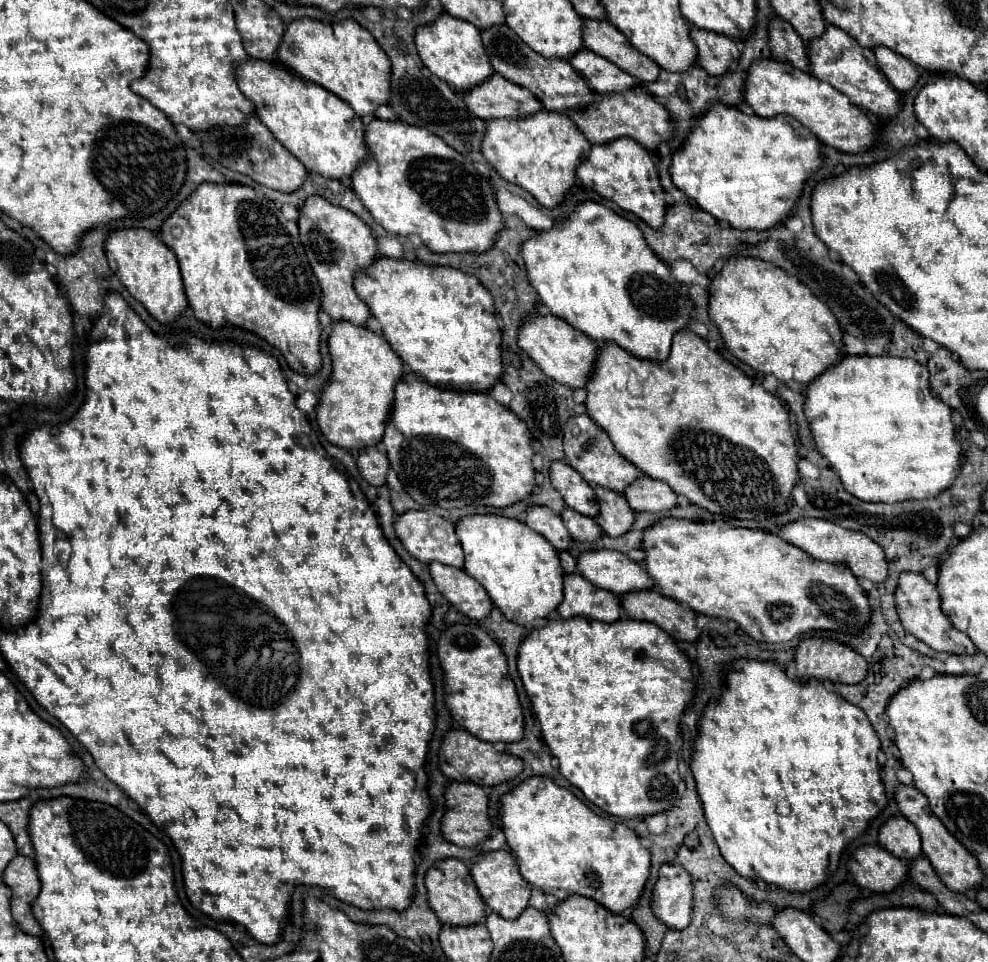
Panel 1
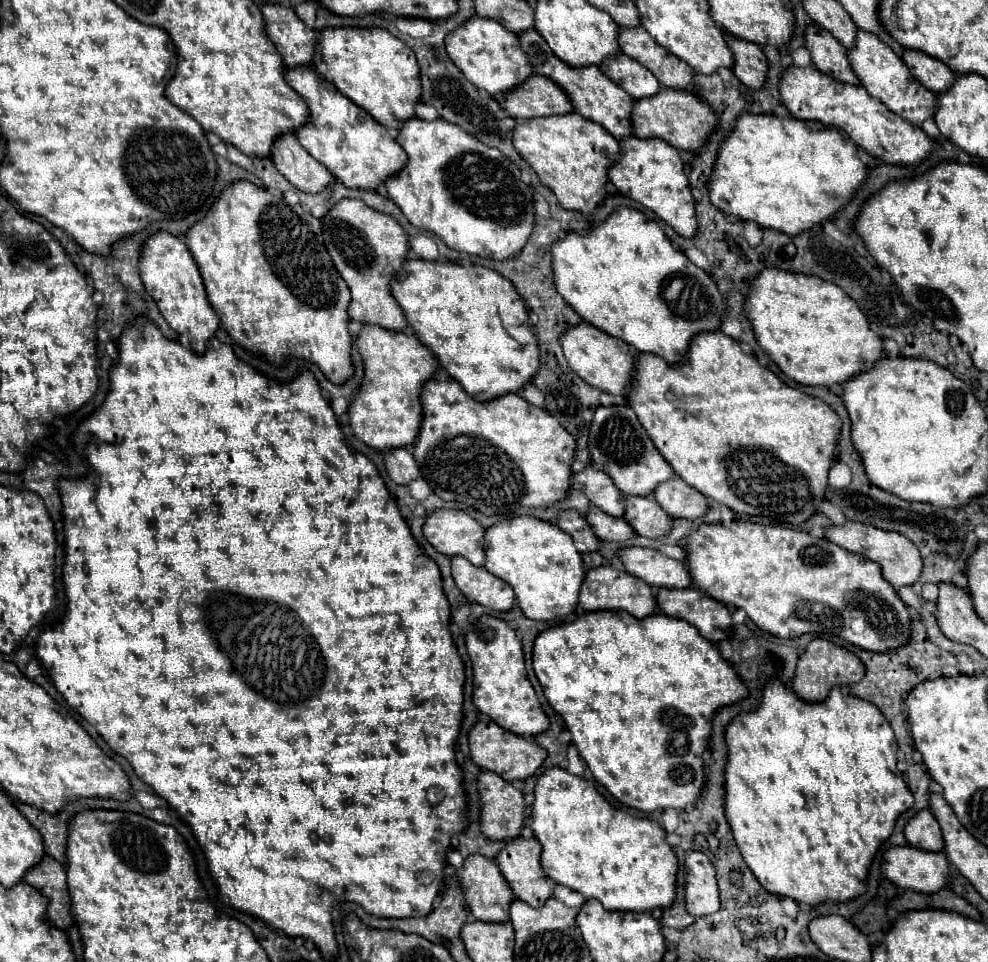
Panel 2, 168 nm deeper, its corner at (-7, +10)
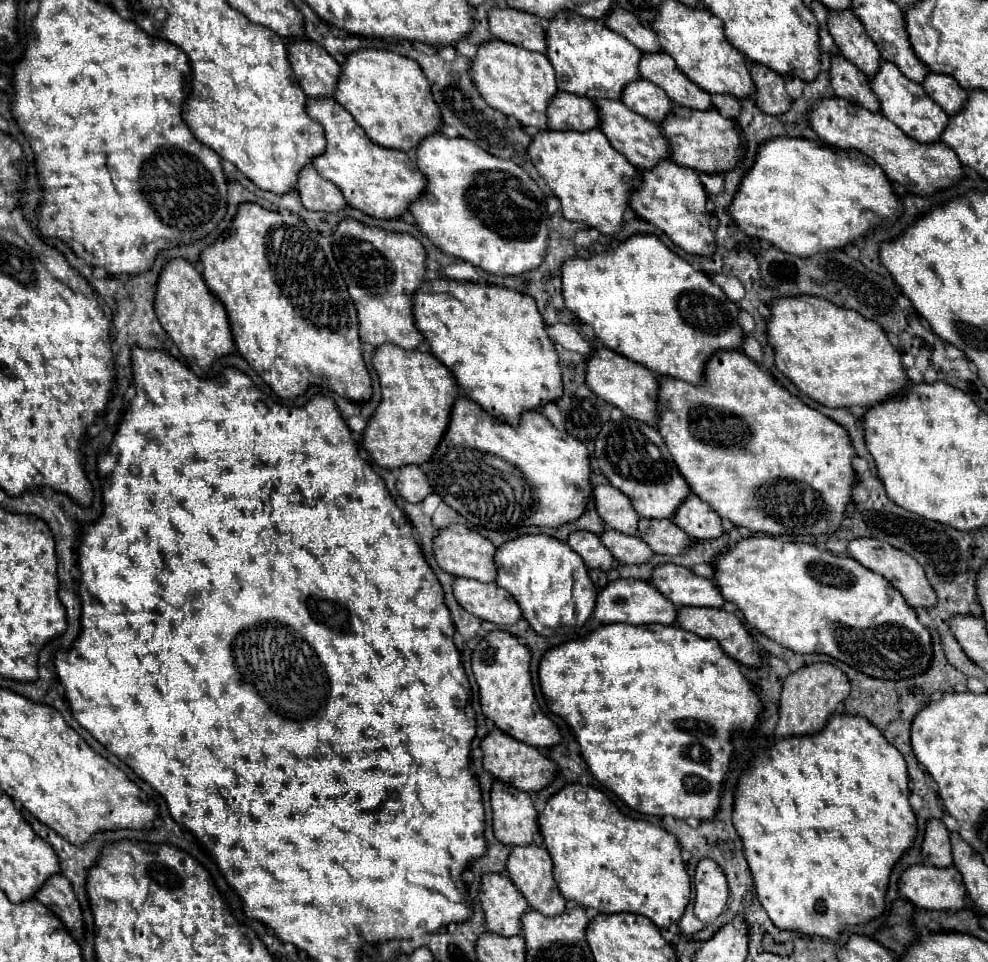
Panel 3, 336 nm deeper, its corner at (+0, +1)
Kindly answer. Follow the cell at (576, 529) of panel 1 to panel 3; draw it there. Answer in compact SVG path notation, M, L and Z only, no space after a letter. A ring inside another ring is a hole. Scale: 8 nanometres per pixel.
M606 529L598 537L618 563L646 563L654 555L652 549L636 535L624 535L624 533Z

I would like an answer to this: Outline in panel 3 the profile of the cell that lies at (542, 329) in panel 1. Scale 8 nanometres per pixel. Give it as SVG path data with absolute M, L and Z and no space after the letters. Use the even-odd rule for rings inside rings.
M596 347L594 353L586 361L586 383L596 397L608 401L610 405L618 407L626 417L644 421L654 425L656 423L656 395L658 395L658 379L652 371L648 371L644 365L638 365L616 351Z

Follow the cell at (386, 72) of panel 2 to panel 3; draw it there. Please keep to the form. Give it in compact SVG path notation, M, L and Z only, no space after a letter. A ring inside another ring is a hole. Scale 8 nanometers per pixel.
M358 49L348 53L340 65L334 99L374 143L400 151L414 149L420 139L432 135L442 125L438 105L432 99L420 65L388 49Z

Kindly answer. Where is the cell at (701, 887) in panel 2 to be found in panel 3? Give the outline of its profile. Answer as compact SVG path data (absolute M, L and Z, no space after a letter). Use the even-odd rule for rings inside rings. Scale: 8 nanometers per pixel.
M710 859L698 861L694 873L694 887L694 915L704 923L716 919L728 903L728 885L720 867Z

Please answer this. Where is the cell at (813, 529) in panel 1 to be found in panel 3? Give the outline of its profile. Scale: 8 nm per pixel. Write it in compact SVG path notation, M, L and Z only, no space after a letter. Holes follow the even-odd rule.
M852 539L848 541L846 549L848 549L848 557L856 559L860 565L864 565L870 571L884 575L884 579L888 579L902 593L902 597L910 607L932 607L936 603L936 595L924 575L924 569L918 565L918 561L908 557L908 553L876 539Z

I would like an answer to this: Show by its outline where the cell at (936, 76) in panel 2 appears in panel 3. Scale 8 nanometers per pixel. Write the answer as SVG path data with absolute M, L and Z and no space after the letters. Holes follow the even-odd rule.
M932 71L924 77L922 87L948 115L958 113L968 97L968 93L956 83L956 79Z

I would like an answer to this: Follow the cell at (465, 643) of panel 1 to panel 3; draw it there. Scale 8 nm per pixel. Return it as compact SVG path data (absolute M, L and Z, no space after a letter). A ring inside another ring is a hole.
M492 631L484 635L472 651L472 671L480 691L480 707L486 719L498 729L508 733L520 743L532 747L552 747L560 743L558 727L540 711L532 679L530 679L530 651L518 643L518 639L506 631Z

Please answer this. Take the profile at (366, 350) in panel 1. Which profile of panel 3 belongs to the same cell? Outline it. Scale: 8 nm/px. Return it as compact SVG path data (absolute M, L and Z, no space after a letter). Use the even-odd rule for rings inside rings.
M384 343L384 345L376 347L376 351L372 355L372 367L380 381L382 399L380 399L374 415L368 419L366 429L362 431L364 449L370 453L370 457L376 465L386 467L386 469L398 469L402 465L422 465L424 461L430 459L432 451L436 449L436 445L448 425L452 403L458 397L458 393L456 393L458 385L456 385L452 373L446 367L442 367L442 363L432 353L428 353L428 351L424 353L420 349L406 351L392 343Z

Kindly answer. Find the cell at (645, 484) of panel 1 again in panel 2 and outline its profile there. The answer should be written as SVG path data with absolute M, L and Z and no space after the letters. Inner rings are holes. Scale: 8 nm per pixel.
M679 476L659 484L659 488L655 488L655 498L659 506L673 518L697 520L709 510L707 498L685 480L679 480Z

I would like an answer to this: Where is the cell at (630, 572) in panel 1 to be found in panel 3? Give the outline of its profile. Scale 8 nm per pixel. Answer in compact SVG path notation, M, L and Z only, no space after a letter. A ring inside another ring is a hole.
M664 563L654 567L652 587L658 589L666 599L670 599L676 607L690 607L690 605L700 605L700 607L722 607L724 599L716 585L710 579L694 575L690 569Z

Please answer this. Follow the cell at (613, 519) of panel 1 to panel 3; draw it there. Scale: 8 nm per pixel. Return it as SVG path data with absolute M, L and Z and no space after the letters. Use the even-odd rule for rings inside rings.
M640 519L638 537L654 551L662 555L680 555L692 543L682 529L678 529L670 519Z

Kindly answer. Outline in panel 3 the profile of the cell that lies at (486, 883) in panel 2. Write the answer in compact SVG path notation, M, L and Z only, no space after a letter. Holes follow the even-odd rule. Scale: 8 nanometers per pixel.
M484 873L478 895L488 931L504 937L520 935L520 917L530 905L504 873Z

